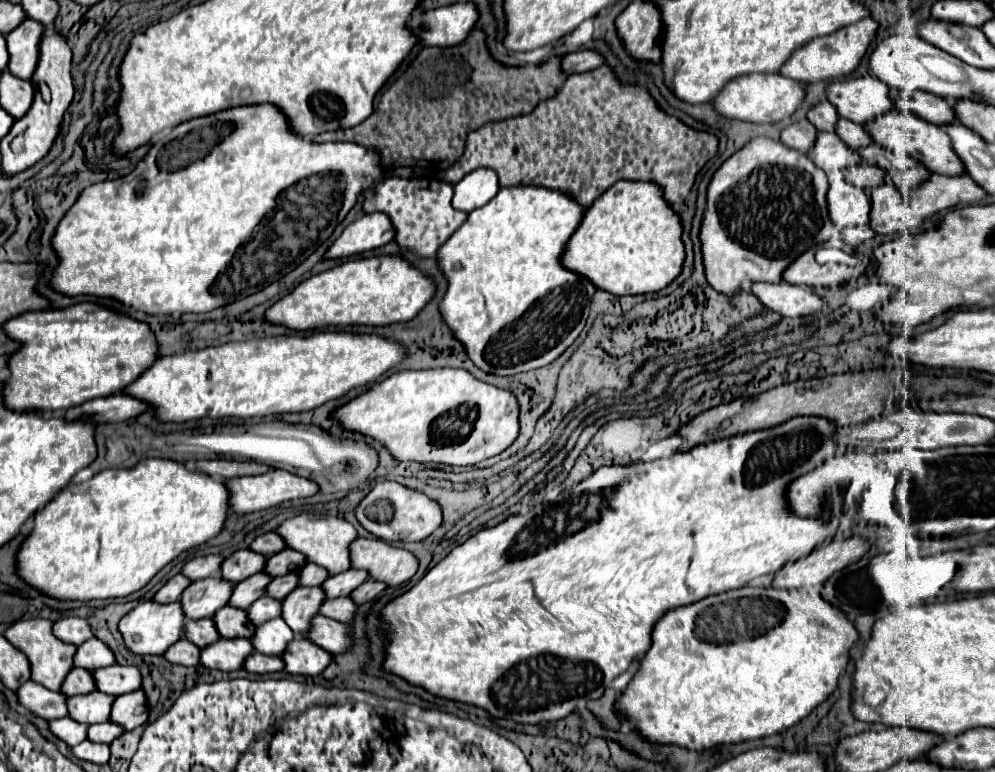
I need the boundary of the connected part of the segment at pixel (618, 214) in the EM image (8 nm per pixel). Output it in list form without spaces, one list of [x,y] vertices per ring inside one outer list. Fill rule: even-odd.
[[[620,180],[586,210],[584,222],[572,234],[562,262],[568,270],[590,278],[594,286],[616,296],[654,294],[682,272],[686,252],[680,236],[680,214],[664,202],[664,190],[656,182]]]

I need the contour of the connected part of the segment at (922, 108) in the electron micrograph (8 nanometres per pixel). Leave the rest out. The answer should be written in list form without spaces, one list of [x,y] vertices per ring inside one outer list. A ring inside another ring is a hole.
[[[914,92],[910,100],[894,98],[896,108],[916,114],[928,122],[936,122],[936,126],[950,126],[956,120],[954,108],[940,96],[932,96],[930,92]]]

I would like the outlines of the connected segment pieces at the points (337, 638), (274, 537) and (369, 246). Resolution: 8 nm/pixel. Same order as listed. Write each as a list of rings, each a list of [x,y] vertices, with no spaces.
[[[324,616],[312,620],[312,630],[308,632],[308,638],[332,654],[348,652],[354,646],[350,624]]]
[[[266,532],[250,544],[250,550],[260,552],[264,556],[272,556],[272,554],[278,554],[280,550],[286,550],[286,546],[284,546],[284,538],[280,538],[280,534]]]
[[[384,212],[362,214],[346,226],[342,236],[328,248],[326,258],[344,258],[380,248],[394,240],[394,226]]]

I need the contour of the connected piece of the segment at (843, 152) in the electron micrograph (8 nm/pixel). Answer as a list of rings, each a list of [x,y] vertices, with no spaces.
[[[820,132],[818,140],[808,156],[824,172],[846,170],[848,166],[856,166],[862,162],[860,154],[856,154],[856,150],[852,150],[850,146],[844,146],[844,142],[840,142],[840,138],[836,138],[834,132],[832,134]]]

